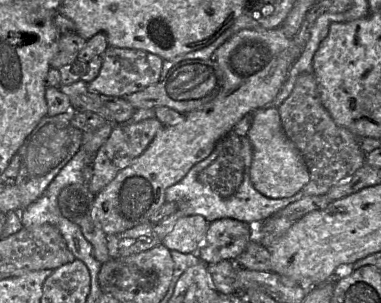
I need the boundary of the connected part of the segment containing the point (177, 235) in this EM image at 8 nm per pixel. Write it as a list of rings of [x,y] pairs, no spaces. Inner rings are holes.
[[[201,215],[182,217],[164,237],[161,244],[170,251],[197,253],[204,241],[208,224],[208,221]]]

